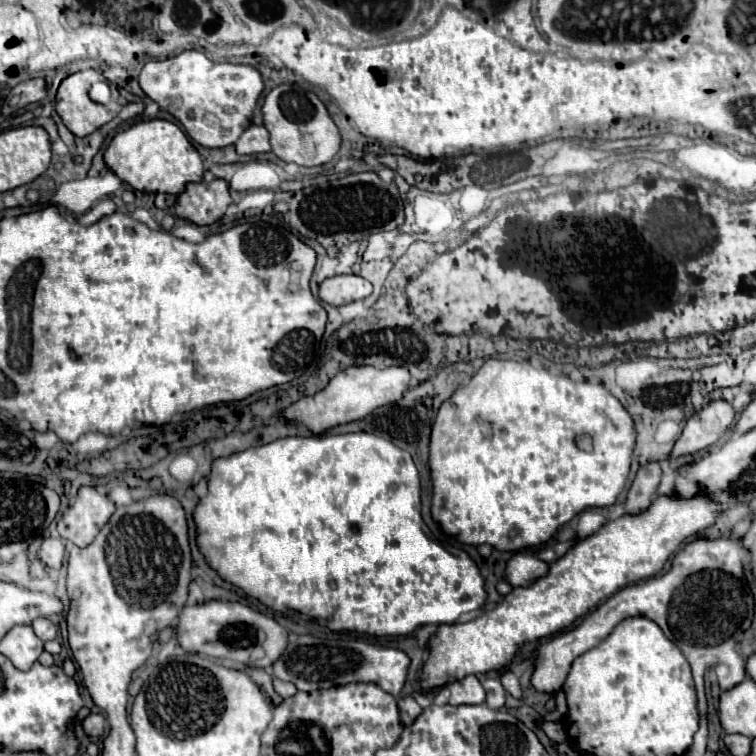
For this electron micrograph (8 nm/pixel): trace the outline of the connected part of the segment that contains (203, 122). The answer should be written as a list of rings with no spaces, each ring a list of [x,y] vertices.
[[[197,50],[147,62],[139,74],[139,86],[163,110],[173,114],[195,142],[207,148],[223,148],[239,140],[251,124],[253,110],[265,88],[257,68],[249,64],[217,64]]]

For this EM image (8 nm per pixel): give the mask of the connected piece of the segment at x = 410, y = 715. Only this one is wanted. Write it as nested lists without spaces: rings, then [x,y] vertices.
[[[413,698],[399,700],[399,716],[401,716],[401,722],[405,726],[411,726],[419,714],[421,714],[421,706]]]

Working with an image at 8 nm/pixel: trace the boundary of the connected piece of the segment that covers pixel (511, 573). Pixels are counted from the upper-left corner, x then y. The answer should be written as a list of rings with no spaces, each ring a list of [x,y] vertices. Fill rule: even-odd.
[[[515,554],[507,562],[507,580],[511,586],[531,586],[549,572],[549,564],[533,554]]]

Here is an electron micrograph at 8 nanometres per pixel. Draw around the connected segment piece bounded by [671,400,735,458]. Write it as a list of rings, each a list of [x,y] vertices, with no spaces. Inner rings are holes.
[[[723,400],[711,402],[703,410],[695,412],[687,420],[679,440],[675,442],[675,446],[671,450],[671,458],[687,456],[687,454],[713,446],[723,436],[725,428],[733,422],[733,416],[735,416],[735,412],[733,412],[731,404],[723,402]]]

